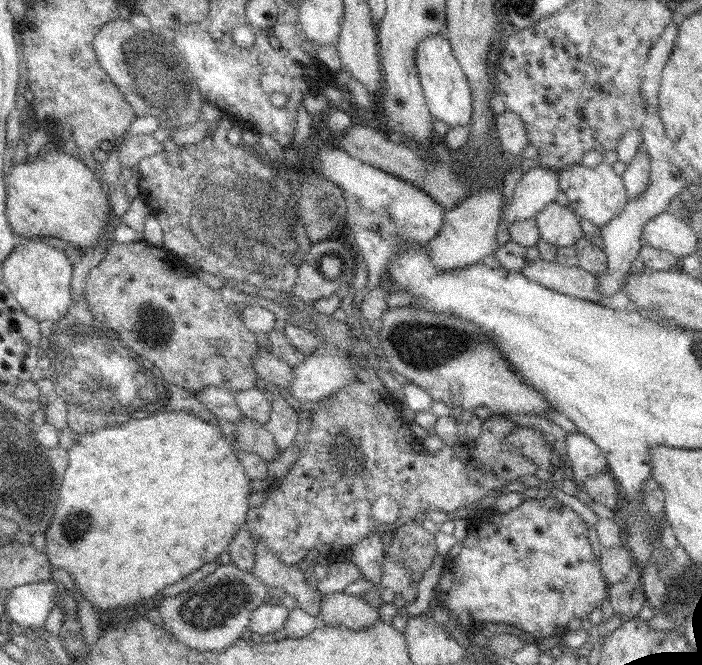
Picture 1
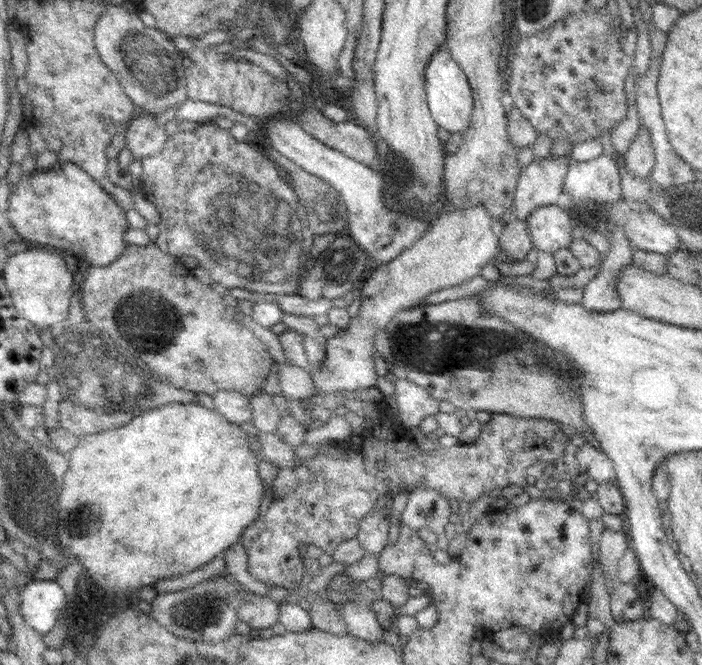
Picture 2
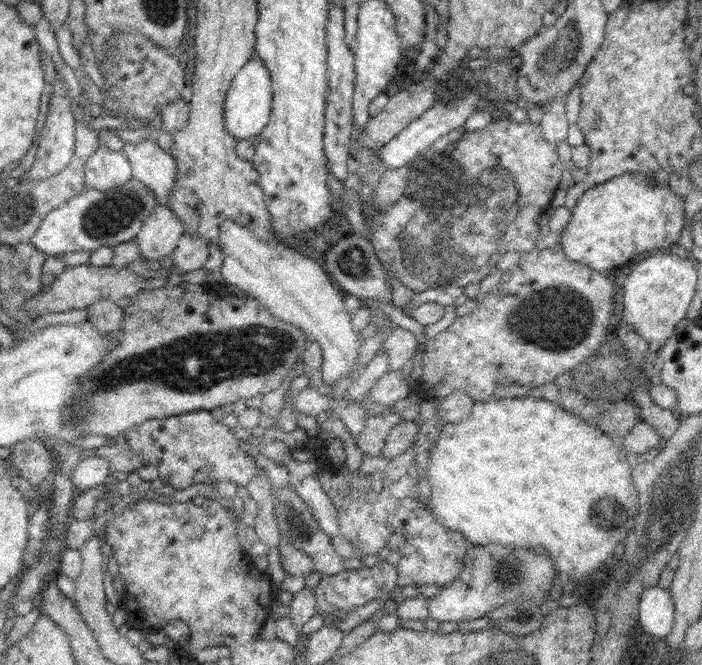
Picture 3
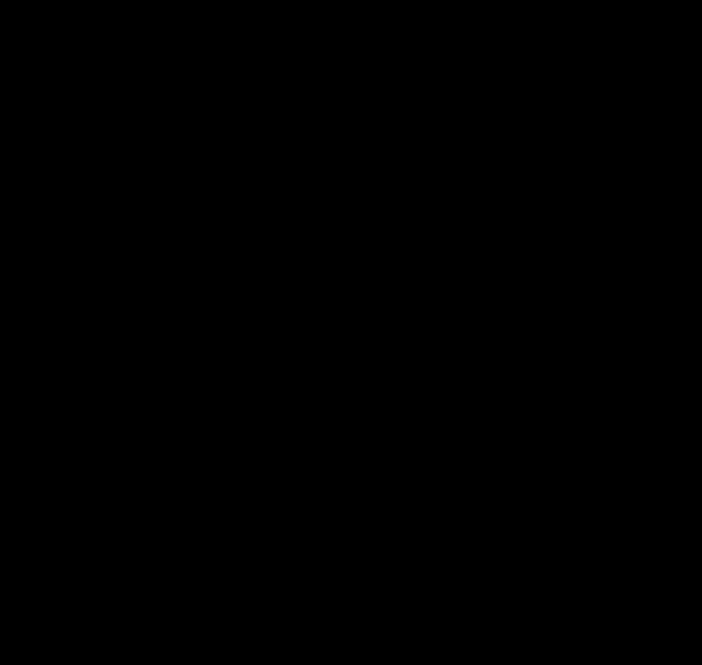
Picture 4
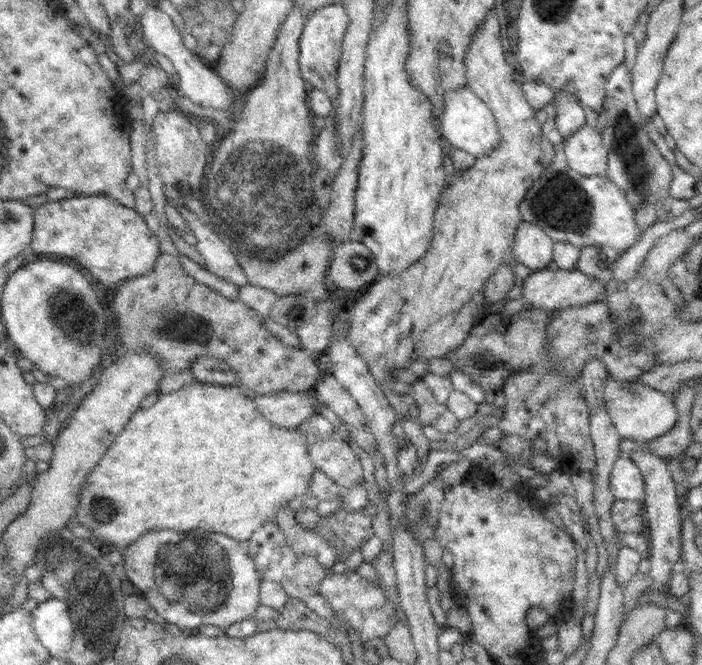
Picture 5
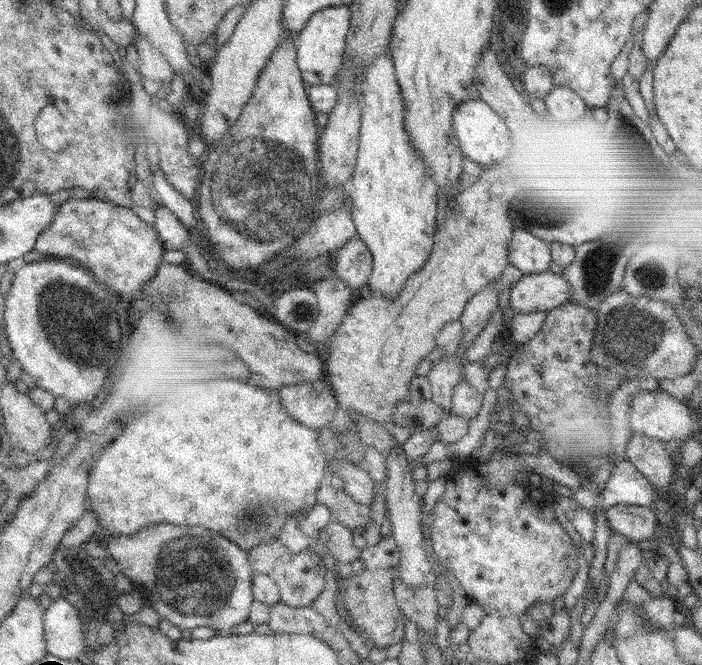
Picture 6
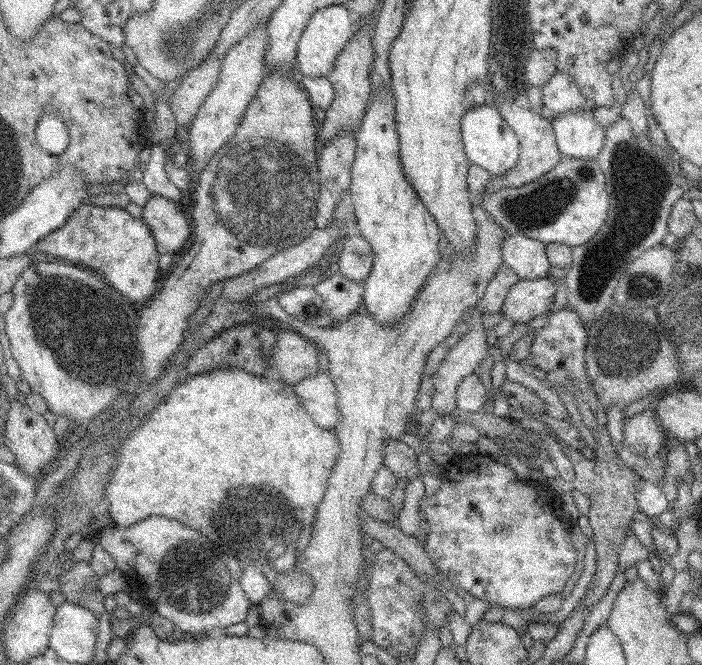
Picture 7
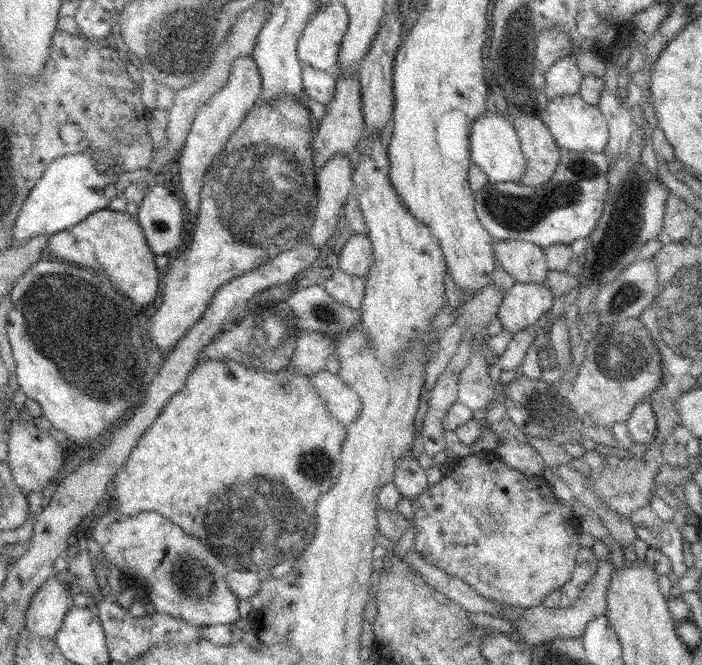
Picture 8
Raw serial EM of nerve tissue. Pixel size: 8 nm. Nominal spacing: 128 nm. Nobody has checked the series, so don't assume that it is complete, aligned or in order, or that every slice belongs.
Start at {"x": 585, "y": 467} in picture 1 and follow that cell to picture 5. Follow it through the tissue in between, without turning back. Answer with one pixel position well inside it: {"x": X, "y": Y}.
{"x": 628, "y": 484}

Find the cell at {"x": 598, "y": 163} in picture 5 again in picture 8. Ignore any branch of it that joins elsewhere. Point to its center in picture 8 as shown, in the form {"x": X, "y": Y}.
{"x": 577, "y": 126}

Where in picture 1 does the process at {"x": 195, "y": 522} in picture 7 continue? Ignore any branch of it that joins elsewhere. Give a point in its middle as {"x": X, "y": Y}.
{"x": 147, "y": 504}

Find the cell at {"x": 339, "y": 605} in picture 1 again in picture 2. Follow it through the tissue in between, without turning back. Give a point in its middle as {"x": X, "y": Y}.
{"x": 364, "y": 623}

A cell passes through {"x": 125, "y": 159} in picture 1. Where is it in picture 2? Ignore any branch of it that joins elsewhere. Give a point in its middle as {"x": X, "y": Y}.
{"x": 147, "y": 137}

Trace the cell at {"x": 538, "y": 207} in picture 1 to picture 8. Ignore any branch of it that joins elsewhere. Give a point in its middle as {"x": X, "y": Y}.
{"x": 564, "y": 77}

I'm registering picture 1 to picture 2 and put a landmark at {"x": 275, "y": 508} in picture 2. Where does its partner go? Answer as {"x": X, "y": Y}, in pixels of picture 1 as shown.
{"x": 275, "y": 508}

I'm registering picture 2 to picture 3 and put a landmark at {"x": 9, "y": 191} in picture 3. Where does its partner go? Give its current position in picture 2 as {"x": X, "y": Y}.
{"x": 692, "y": 191}

